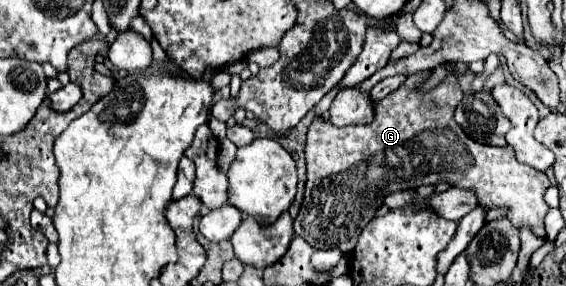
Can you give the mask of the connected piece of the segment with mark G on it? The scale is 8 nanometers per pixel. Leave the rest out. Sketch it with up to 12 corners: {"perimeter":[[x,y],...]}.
{"perimeter":[[447,75],[313,119],[295,235],[351,253],[385,195],[453,181],[545,235],[547,175],[469,139]]}

